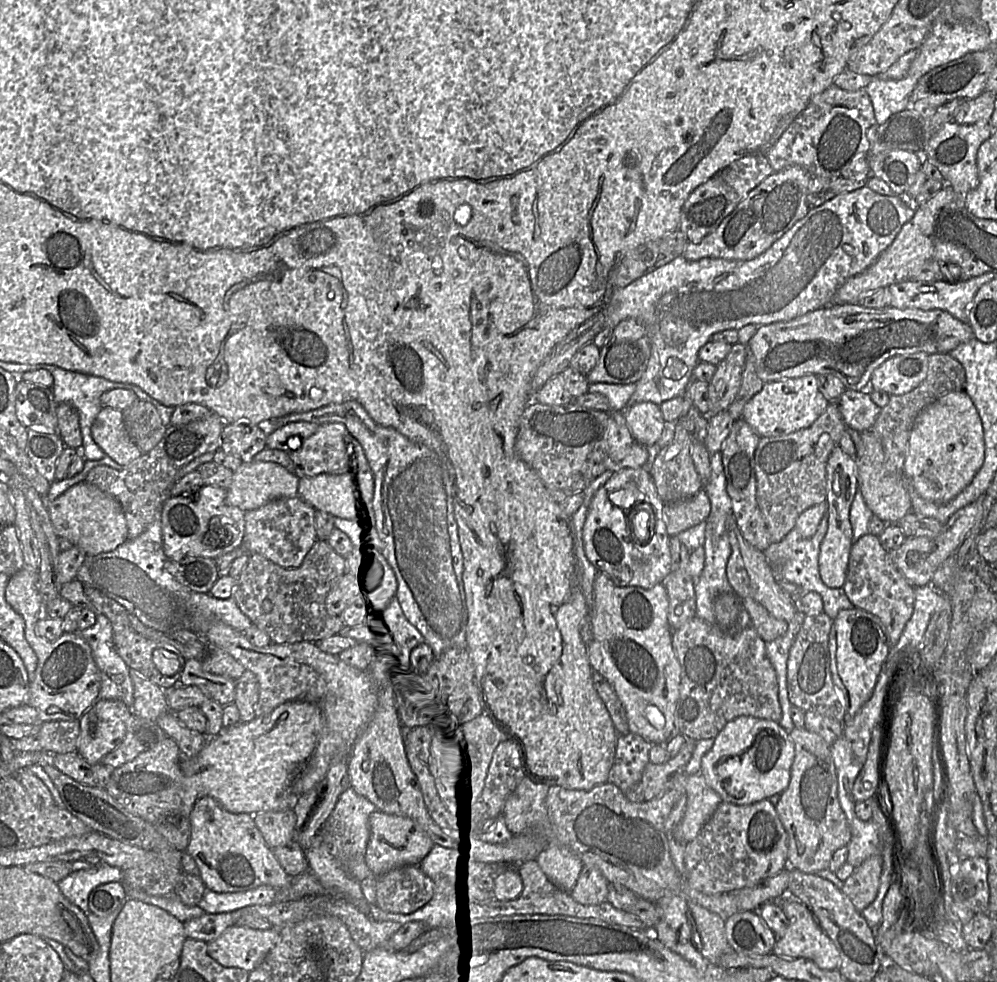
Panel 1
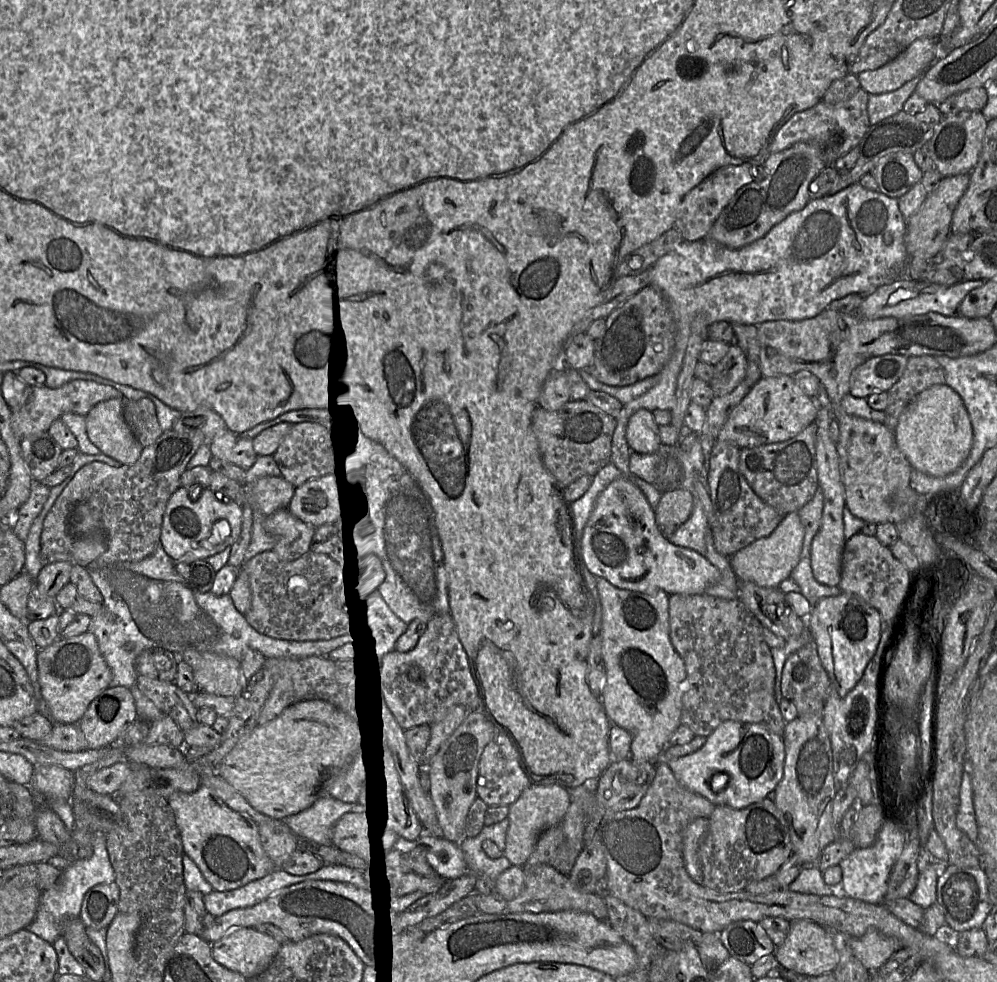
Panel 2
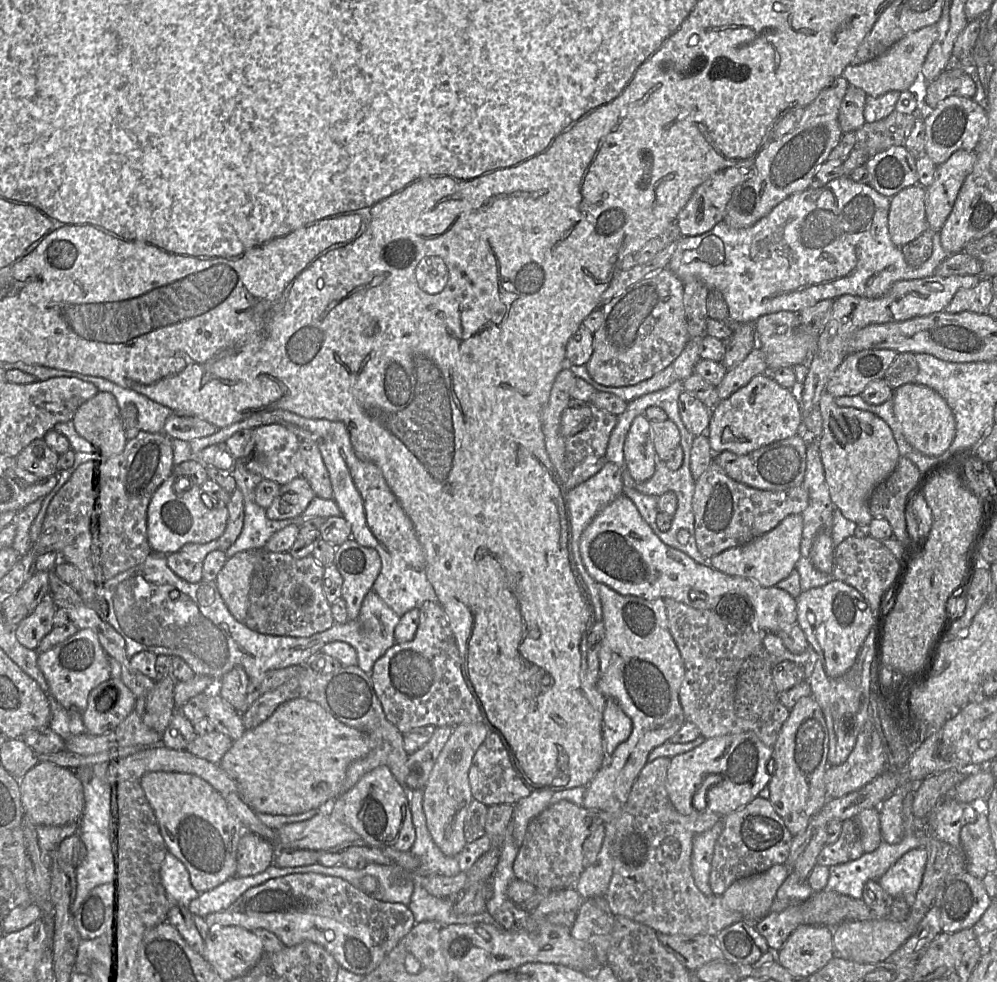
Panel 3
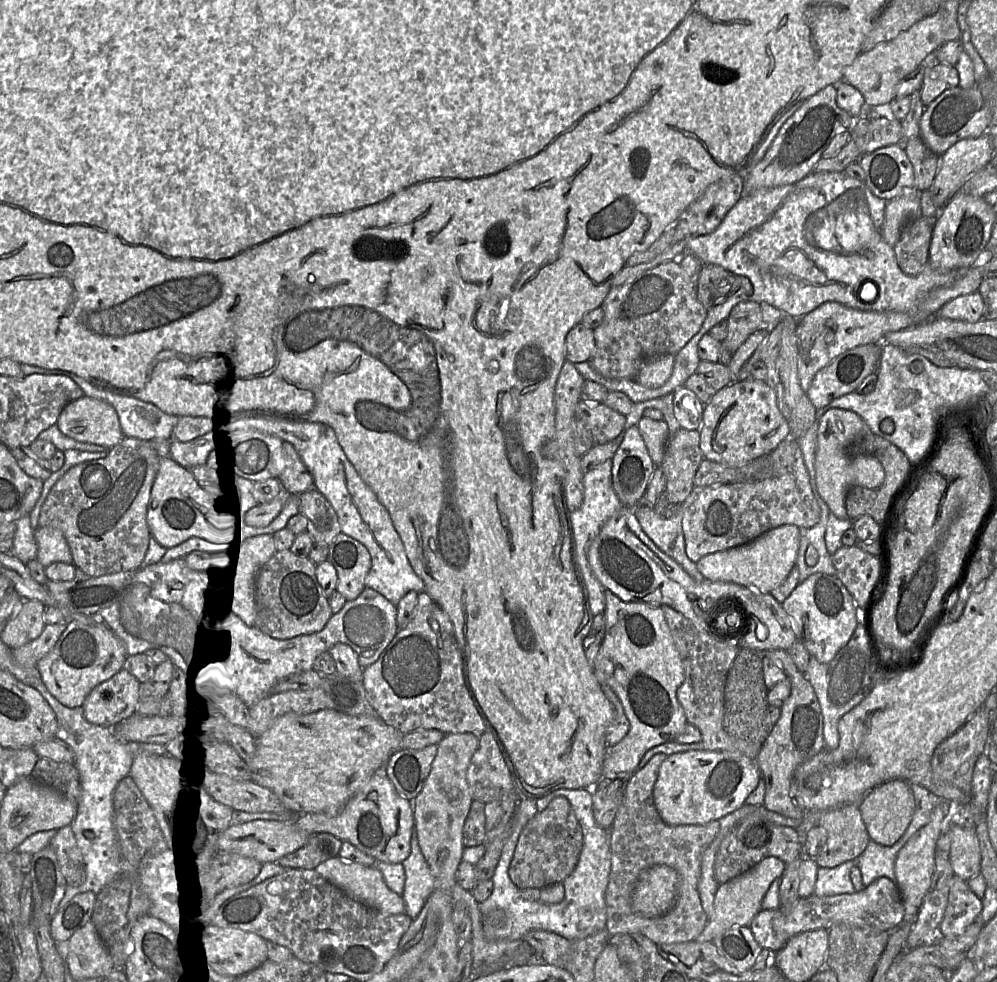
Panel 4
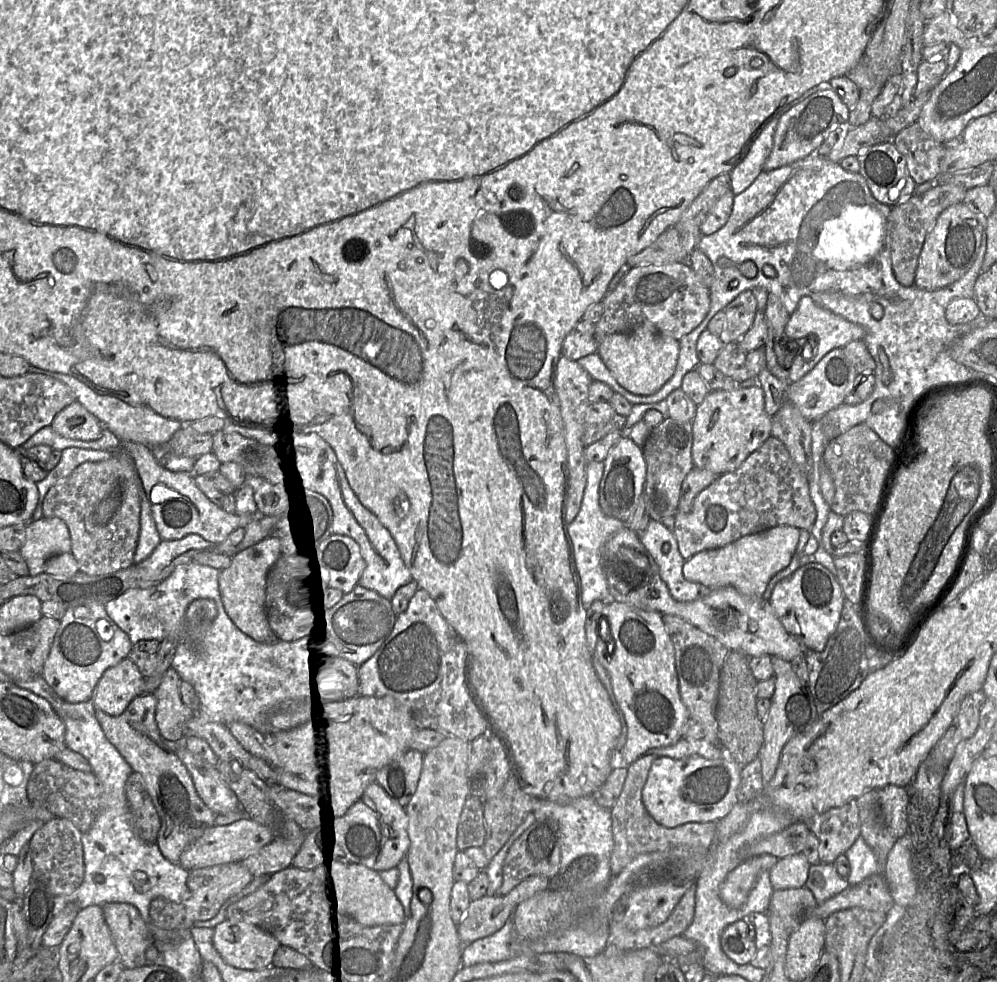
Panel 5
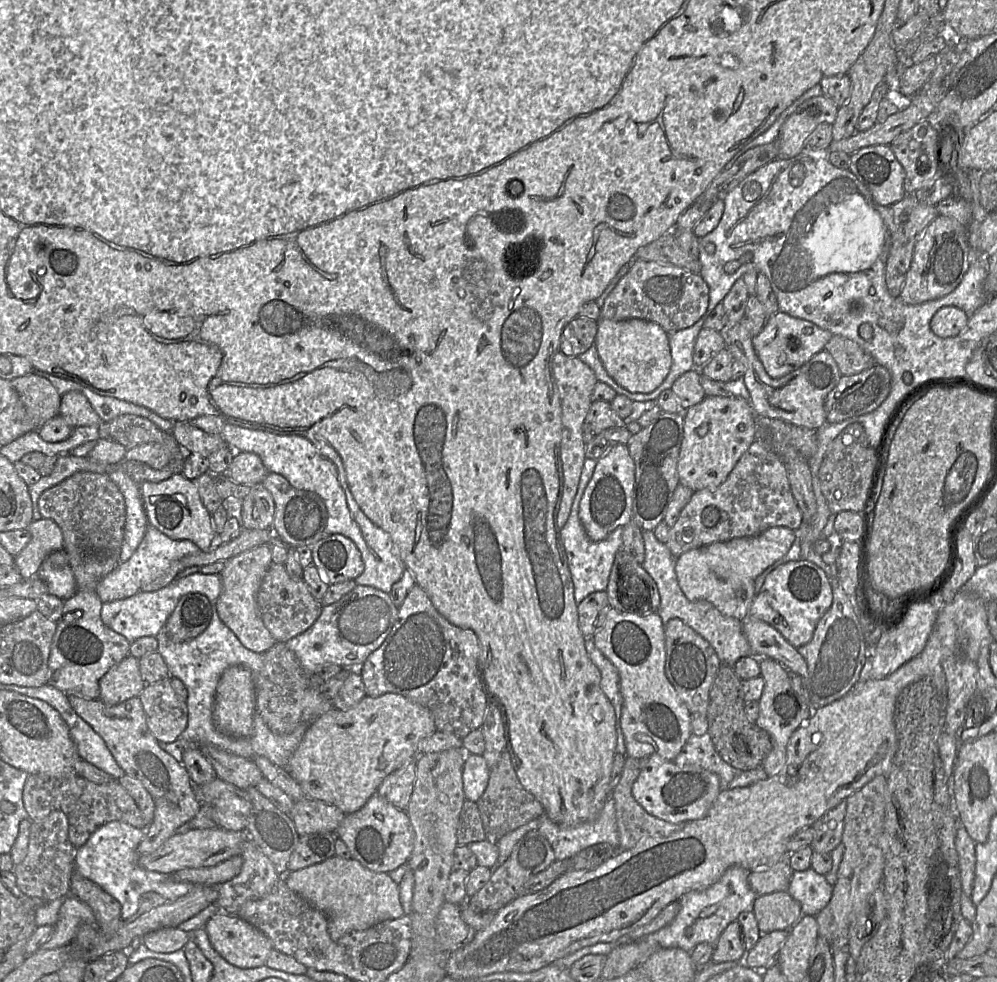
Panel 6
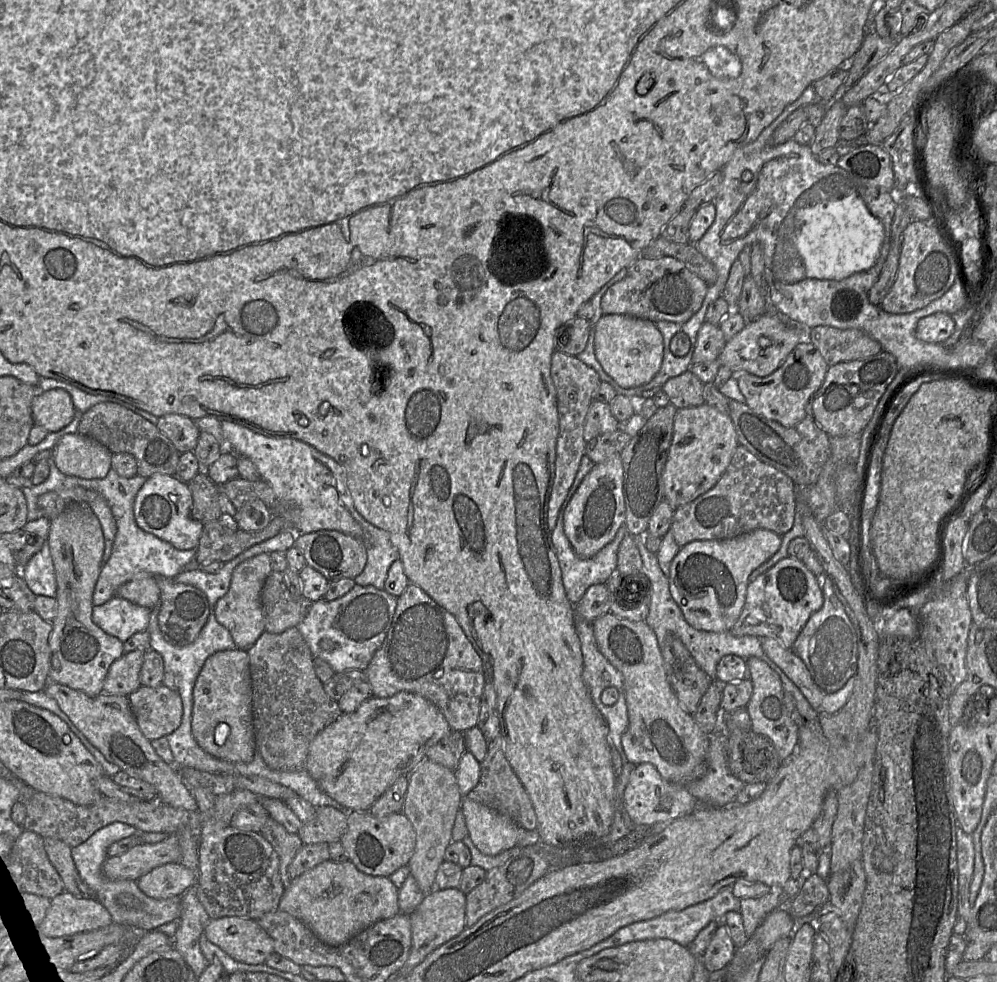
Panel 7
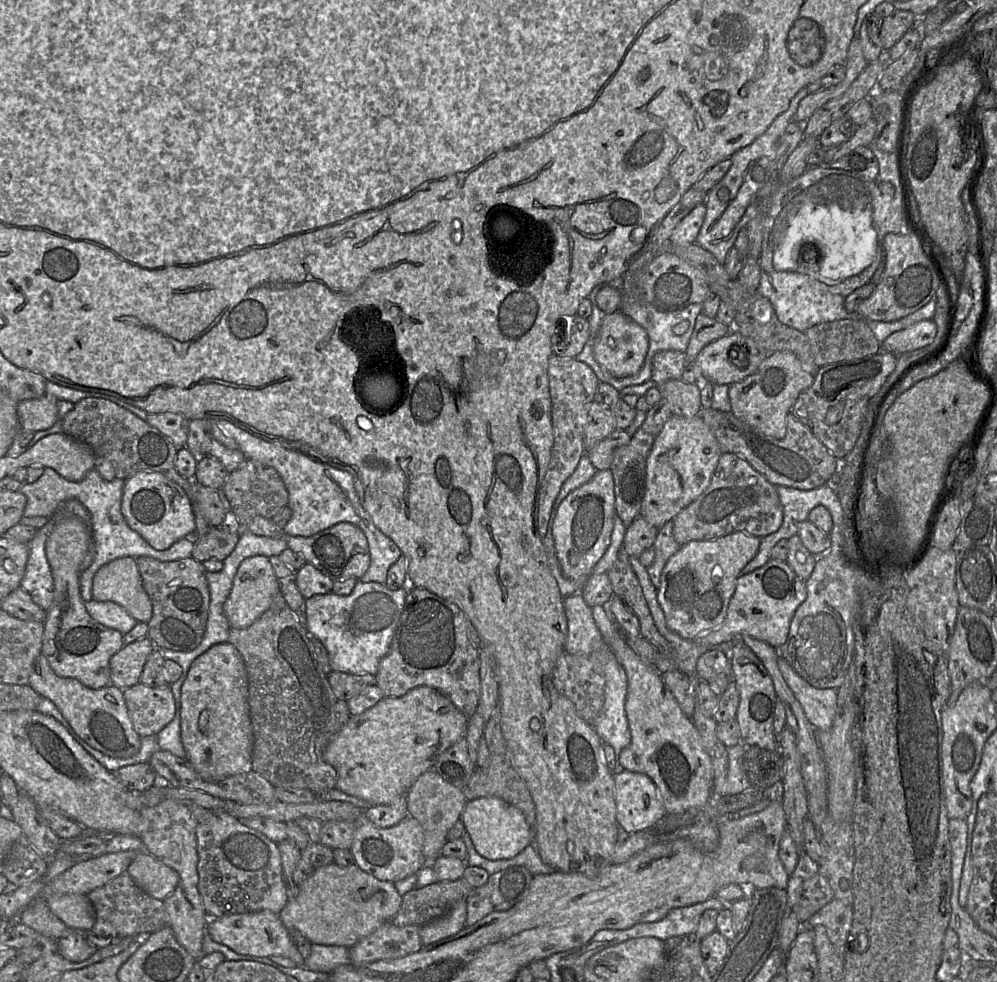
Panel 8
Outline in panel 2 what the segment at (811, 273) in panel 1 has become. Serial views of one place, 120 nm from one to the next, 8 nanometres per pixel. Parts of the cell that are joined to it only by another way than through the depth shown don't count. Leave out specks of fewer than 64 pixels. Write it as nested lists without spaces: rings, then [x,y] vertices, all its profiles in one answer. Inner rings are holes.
[[[854,183],[846,188],[838,191],[833,195],[826,195],[816,199],[810,199],[806,206],[799,211],[789,214],[784,220],[775,225],[764,237],[755,242],[739,249],[731,249],[725,247],[710,239],[702,239],[697,241],[683,241],[675,249],[659,258],[648,271],[650,271],[650,285],[657,287],[667,298],[673,317],[675,320],[675,344],[672,355],[663,369],[659,372],[658,382],[647,392],[633,399],[629,403],[623,405],[620,413],[616,417],[617,424],[612,436],[611,446],[611,462],[620,470],[622,475],[631,474],[629,472],[629,457],[631,449],[626,440],[626,428],[631,415],[637,410],[645,408],[653,411],[656,409],[664,409],[671,411],[676,404],[677,380],[681,372],[685,351],[691,334],[691,322],[696,316],[704,316],[707,324],[710,326],[714,322],[727,321],[729,323],[751,324],[758,326],[766,321],[773,320],[803,320],[817,316],[825,310],[832,301],[845,297],[851,293],[866,295],[874,292],[878,287],[891,283],[900,278],[905,277],[905,266],[907,263],[907,251],[904,242],[906,233],[907,220],[903,217],[899,210],[898,199],[891,198],[879,191],[873,191],[864,188],[859,183]]]

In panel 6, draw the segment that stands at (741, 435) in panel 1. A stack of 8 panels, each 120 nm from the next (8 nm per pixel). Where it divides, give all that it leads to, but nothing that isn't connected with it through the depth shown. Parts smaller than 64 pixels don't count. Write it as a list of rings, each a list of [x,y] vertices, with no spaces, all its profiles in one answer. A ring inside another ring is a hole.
[[[755,441],[722,484],[693,494],[670,528],[666,545],[677,558],[692,549],[756,536],[772,527],[782,526],[796,531],[802,522],[803,515],[791,492],[785,463],[776,453]]]

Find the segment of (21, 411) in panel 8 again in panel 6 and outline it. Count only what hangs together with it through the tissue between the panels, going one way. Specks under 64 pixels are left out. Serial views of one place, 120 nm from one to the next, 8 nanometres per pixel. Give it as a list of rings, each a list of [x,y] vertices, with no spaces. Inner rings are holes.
[[[69,391],[61,396],[59,415],[74,428],[99,426],[103,422],[88,399],[78,391]]]

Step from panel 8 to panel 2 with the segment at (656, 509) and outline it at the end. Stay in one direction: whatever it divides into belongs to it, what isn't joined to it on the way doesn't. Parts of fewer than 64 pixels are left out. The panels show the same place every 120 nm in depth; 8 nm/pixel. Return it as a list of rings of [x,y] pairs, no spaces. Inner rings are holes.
[[[792,375],[762,377],[730,412],[716,440],[733,443],[739,448],[752,448],[763,444],[782,442],[794,437],[814,422],[818,410],[819,405],[816,399],[806,395],[794,382]]]

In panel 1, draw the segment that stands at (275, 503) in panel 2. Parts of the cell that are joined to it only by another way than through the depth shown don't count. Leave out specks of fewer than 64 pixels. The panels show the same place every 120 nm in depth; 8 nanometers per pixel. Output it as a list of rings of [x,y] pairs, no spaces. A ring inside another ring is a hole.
[[[242,462],[227,489],[227,504],[244,512],[254,510],[275,499],[297,496],[298,482],[296,475],[277,463]]]

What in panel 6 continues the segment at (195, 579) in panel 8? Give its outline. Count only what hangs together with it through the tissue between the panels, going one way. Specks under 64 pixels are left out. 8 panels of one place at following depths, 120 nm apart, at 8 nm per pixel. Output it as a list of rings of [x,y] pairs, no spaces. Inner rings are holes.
[[[205,595],[182,596],[165,625],[169,639],[182,643],[197,637],[209,626],[212,614],[211,603]]]

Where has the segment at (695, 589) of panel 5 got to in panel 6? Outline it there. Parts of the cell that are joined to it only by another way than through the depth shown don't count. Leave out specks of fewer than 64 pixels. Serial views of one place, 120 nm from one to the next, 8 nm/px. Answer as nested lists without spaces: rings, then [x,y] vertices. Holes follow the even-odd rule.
[[[643,531],[644,562],[643,569],[654,580],[660,597],[657,614],[664,625],[674,618],[680,619],[684,624],[702,636],[715,650],[721,665],[733,665],[743,657],[754,657],[759,662],[770,659],[766,656],[755,656],[744,635],[741,621],[723,616],[711,603],[699,600],[689,601],[679,587],[675,572],[675,557],[666,544],[655,537],[653,531]]]

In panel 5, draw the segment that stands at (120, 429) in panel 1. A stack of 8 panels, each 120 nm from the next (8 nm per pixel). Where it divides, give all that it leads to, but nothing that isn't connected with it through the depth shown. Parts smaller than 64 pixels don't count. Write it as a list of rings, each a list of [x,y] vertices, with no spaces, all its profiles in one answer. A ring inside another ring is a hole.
[[[76,400],[61,410],[50,426],[65,438],[82,441],[99,439],[104,428],[99,419]]]

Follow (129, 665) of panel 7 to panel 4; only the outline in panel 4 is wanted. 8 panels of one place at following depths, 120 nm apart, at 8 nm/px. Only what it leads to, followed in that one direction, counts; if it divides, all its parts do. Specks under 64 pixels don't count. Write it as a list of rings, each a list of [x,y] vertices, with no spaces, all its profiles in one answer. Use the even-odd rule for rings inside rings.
[[[122,668],[90,691],[83,704],[85,719],[109,728],[119,725],[137,712],[141,684]]]

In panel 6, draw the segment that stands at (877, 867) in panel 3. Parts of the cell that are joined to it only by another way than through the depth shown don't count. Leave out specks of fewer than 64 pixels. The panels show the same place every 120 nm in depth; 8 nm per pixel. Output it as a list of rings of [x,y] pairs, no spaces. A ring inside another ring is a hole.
[[[810,868],[794,871],[787,892],[800,903],[803,916],[817,916],[831,900],[833,885]]]

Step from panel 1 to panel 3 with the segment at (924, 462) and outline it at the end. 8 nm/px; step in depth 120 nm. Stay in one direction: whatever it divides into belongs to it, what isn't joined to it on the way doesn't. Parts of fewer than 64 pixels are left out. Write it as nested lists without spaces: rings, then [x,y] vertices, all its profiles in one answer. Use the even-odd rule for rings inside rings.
[[[909,383],[893,391],[892,399],[894,415],[911,446],[928,456],[939,456],[949,449],[956,435],[956,423],[952,410],[940,394],[927,386]]]

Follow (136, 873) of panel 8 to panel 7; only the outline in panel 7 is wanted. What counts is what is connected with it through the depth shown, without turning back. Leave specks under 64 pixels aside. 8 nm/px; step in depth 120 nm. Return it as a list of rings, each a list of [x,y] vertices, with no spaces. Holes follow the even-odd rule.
[[[167,863],[141,876],[136,883],[148,897],[168,899],[180,897],[189,887],[195,885],[198,879],[199,872],[180,863]]]

